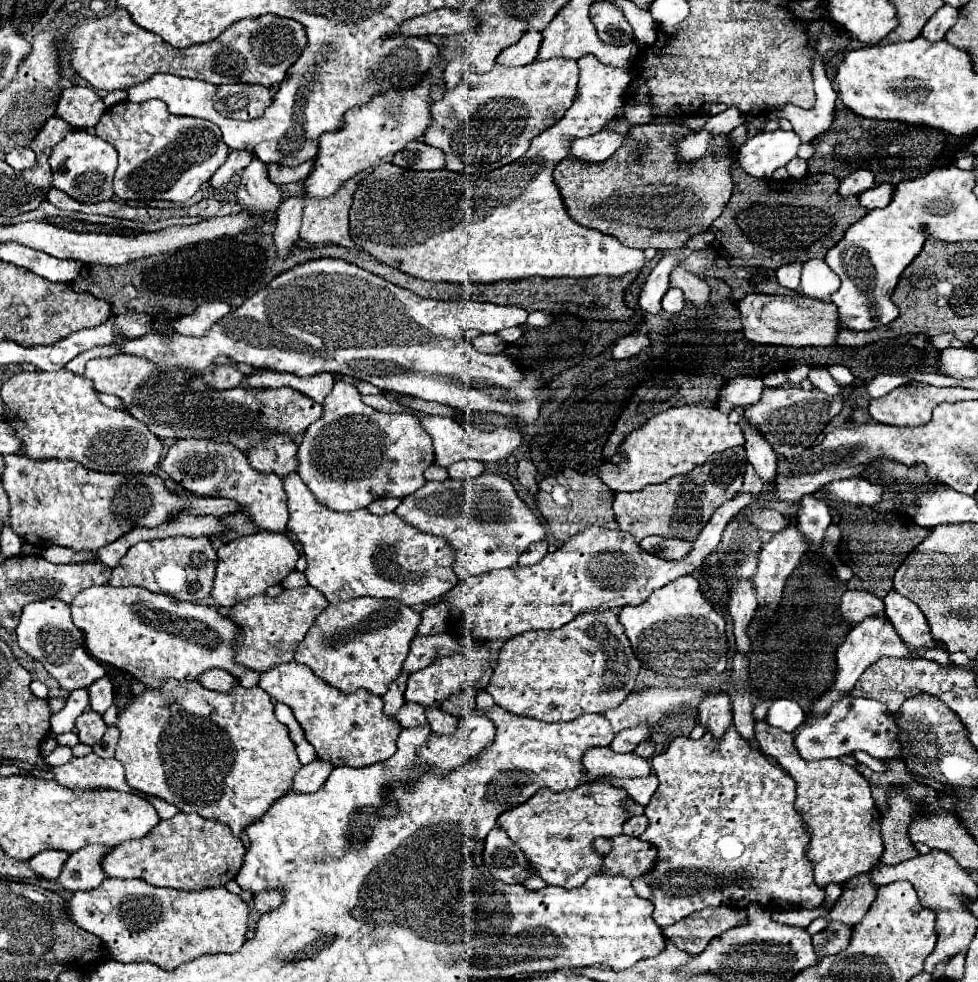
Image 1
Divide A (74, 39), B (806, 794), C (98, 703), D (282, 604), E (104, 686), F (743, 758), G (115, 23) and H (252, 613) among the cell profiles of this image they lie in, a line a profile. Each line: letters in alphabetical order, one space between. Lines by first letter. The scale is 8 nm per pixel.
A G
B
C E
D H
F

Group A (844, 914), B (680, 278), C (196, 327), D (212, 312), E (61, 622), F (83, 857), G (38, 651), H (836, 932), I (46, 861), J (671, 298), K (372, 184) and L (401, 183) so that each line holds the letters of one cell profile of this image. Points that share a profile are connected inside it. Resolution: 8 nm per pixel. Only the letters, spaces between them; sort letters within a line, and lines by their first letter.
A
B
C D
E G
F
H
I
J
K L

